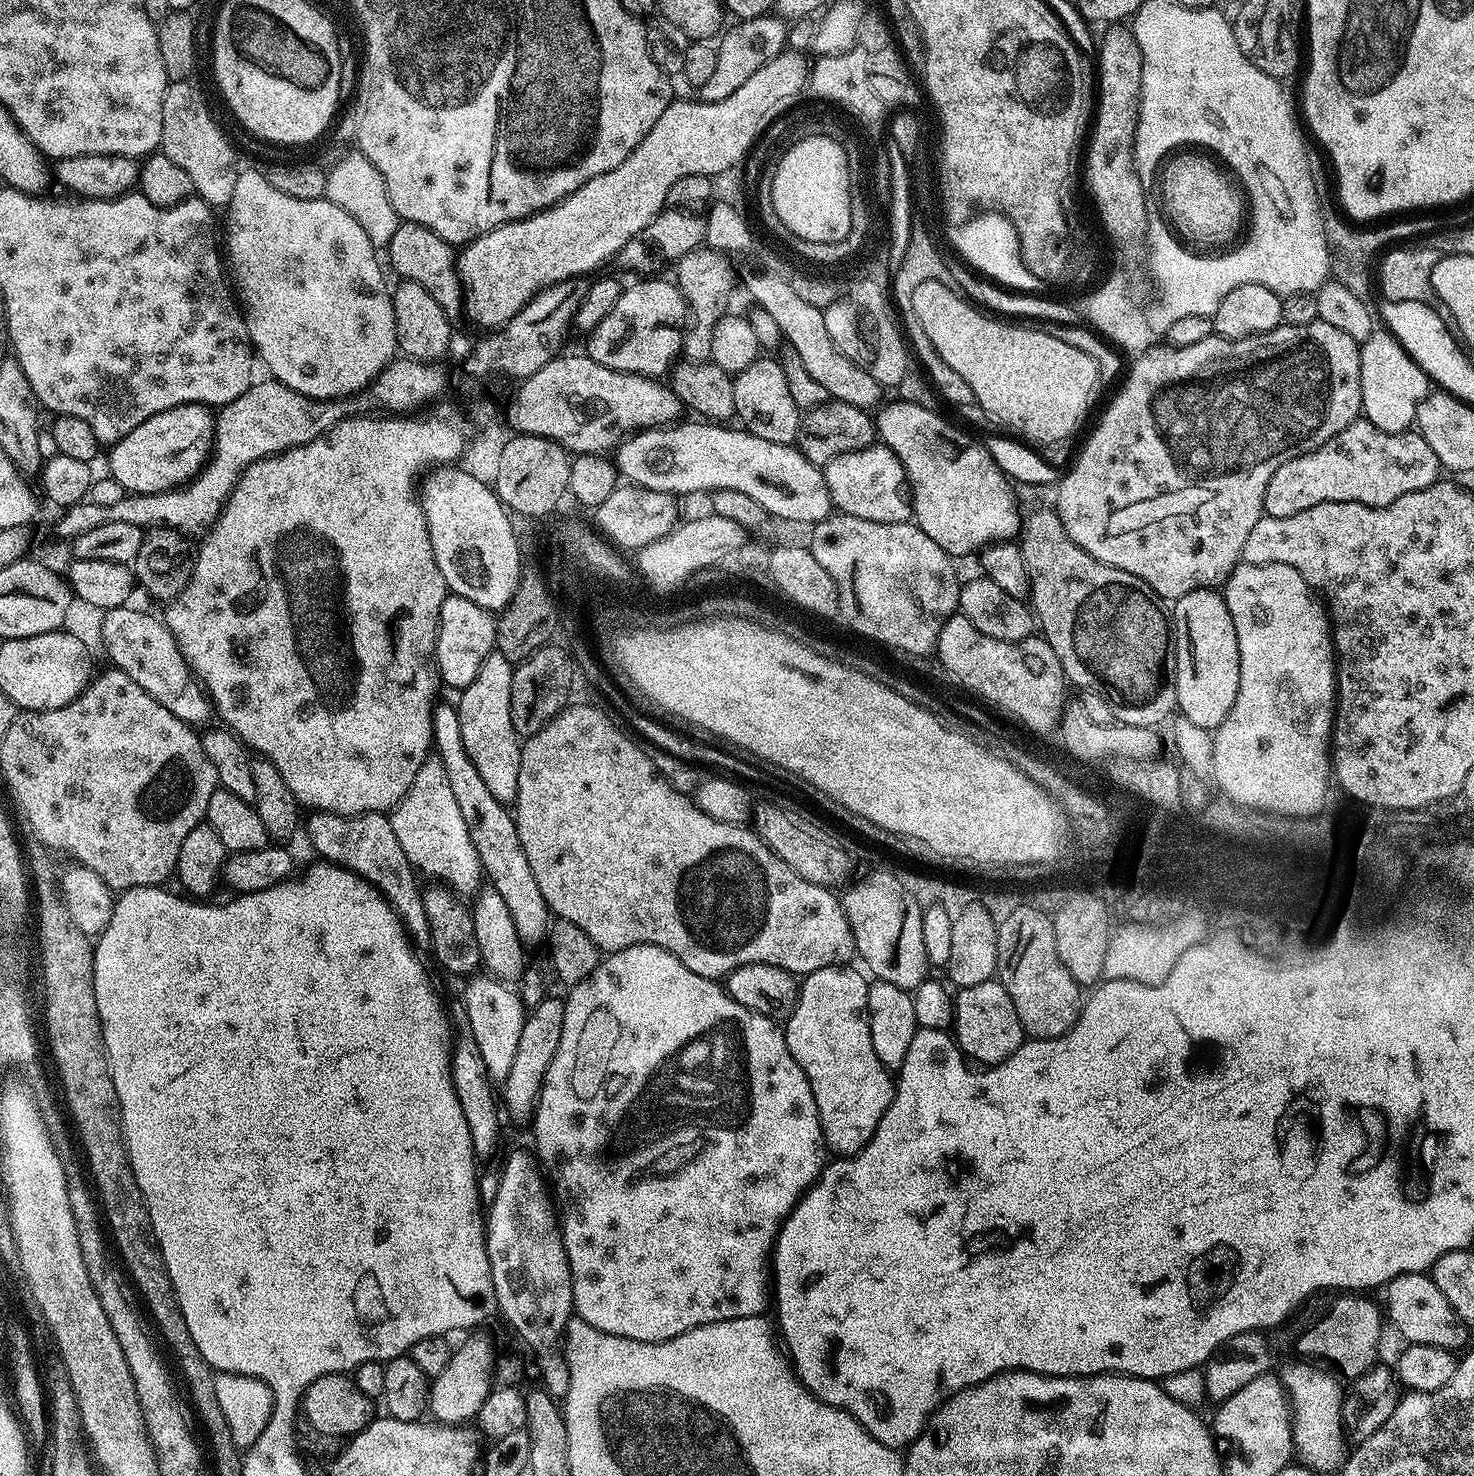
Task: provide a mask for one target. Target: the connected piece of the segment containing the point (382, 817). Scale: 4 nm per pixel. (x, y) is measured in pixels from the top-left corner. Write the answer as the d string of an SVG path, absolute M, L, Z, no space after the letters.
M312 812L307 817L308 836L316 847L317 857L338 864L370 882L386 897L403 921L405 929L417 941L429 939L428 919L422 884L416 881L417 869L406 858L402 842L394 834L391 819L383 812L367 812L361 816L337 816L334 812Z

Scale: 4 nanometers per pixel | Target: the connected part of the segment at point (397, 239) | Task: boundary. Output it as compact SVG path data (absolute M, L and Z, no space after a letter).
M400 222L394 236L386 247L386 254L392 259L392 268L397 277L418 282L442 306L442 310L455 314L462 308L462 285L458 271L458 256L453 245L447 244L438 234L417 224Z

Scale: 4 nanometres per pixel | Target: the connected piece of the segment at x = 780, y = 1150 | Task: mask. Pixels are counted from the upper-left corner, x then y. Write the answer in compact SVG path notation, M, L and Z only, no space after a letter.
M639 944L630 946L626 950L618 950L605 955L600 965L592 971L582 982L571 985L569 996L564 1000L564 1021L562 1022L562 1038L558 1042L558 1050L552 1059L552 1065L546 1070L544 1085L540 1091L540 1101L536 1104L534 1129L536 1128L536 1147L534 1152L554 1189L554 1200L558 1205L559 1215L562 1217L565 1252L569 1258L570 1274L573 1280L574 1312L584 1323L594 1326L599 1332L614 1334L622 1338L630 1338L638 1342L666 1342L670 1338L678 1338L686 1330L694 1330L703 1324L713 1324L734 1318L758 1316L770 1304L770 1257L776 1247L776 1235L780 1232L780 1225L785 1216L789 1216L796 1208L796 1203L804 1197L804 1193L817 1183L820 1173L824 1171L826 1163L826 1145L822 1126L818 1118L818 1106L814 1102L814 1094L810 1090L810 1082L806 1074L794 1062L790 1050L786 1046L783 1027L777 1021L766 1018L754 1010L746 1010L742 1002L734 1002L727 987L702 974L694 974L690 966L686 966L674 954L662 950L653 944Z

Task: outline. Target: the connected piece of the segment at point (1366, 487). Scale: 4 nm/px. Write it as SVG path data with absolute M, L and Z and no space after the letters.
M1357 418L1350 422L1350 426L1346 426L1346 430L1334 434L1334 438L1330 438L1313 452L1304 452L1278 466L1278 470L1270 478L1270 486L1266 486L1264 515L1290 518L1294 514L1302 514L1302 510L1310 510L1310 506L1322 506L1322 502L1360 502L1371 508L1381 508L1390 506L1390 502L1402 498L1402 494L1410 494L1436 483L1441 476L1438 454L1430 450L1430 442L1426 442L1426 438L1422 438L1419 432L1378 430L1378 426L1374 426L1369 420Z

